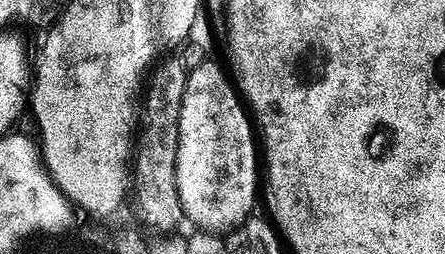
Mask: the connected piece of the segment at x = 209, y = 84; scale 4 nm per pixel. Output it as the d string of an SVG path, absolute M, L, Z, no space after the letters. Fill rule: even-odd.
M213 59L204 60L194 70L187 72L184 99L180 107L180 139L176 147L176 191L180 195L180 203L182 204L185 220L187 222L191 221L194 227L197 227L199 230L219 235L226 235L229 229L236 228L237 230L239 227L245 225L247 218L255 212L254 196L258 193L258 181L260 185L260 153L259 150L258 153L254 150L254 141L256 145L256 133L255 130L254 133L250 130L251 118L248 116L247 106L244 104L239 90L235 88L232 81L231 85L232 86L230 86L229 79L226 78L225 71L222 70Z

